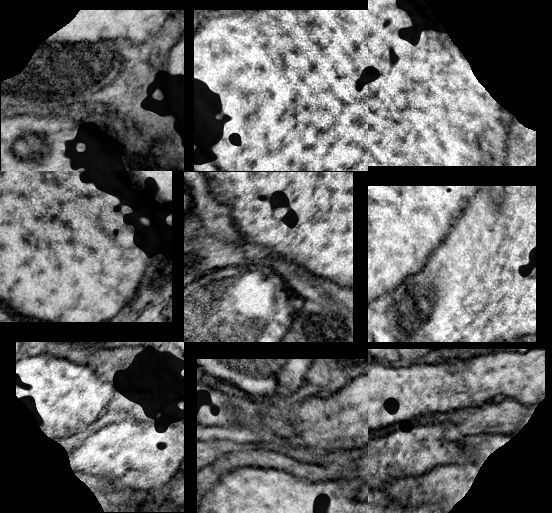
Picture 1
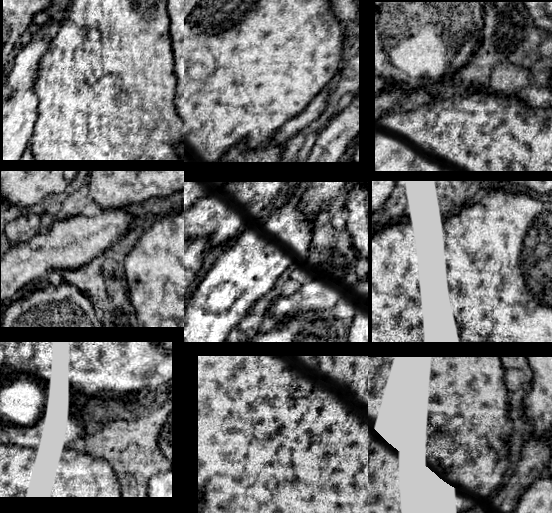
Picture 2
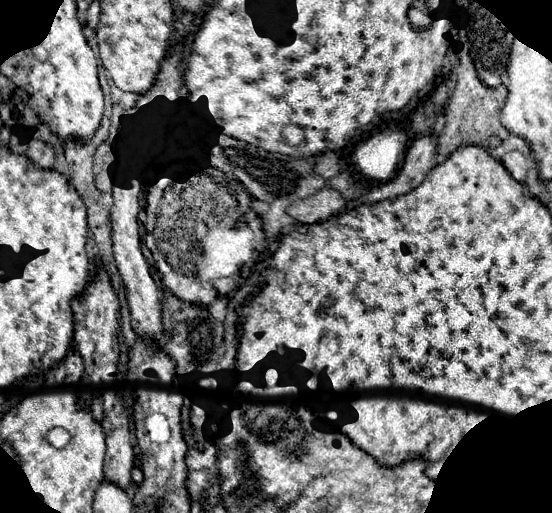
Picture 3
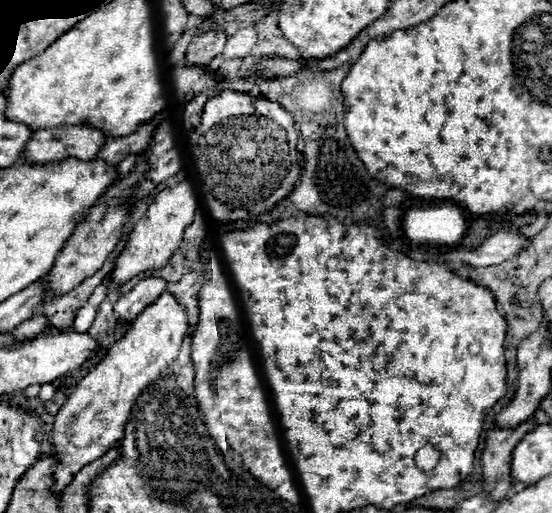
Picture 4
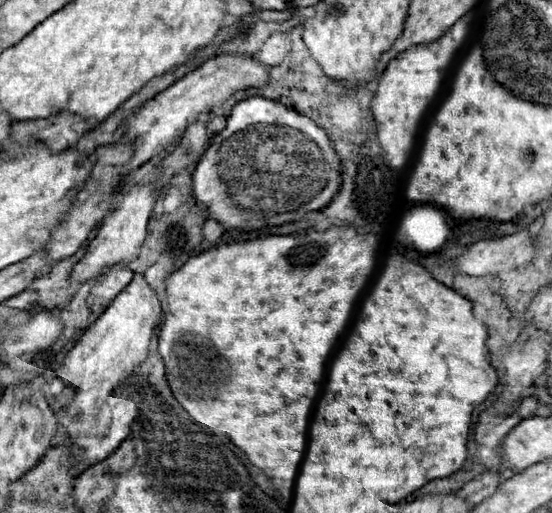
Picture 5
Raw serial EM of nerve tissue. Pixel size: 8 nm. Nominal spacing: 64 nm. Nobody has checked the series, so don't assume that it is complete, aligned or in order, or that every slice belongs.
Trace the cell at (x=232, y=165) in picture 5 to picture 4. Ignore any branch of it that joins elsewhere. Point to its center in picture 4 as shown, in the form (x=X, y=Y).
(x=246, y=152)

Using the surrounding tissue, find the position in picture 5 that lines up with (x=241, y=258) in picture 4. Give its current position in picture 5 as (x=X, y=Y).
(x=252, y=270)

